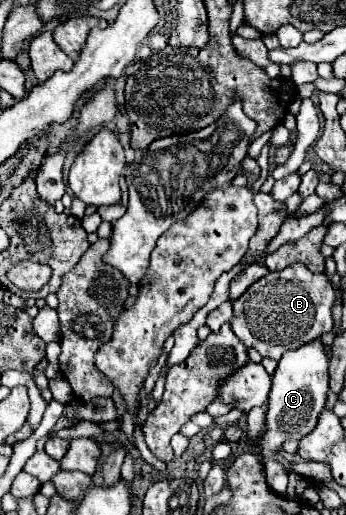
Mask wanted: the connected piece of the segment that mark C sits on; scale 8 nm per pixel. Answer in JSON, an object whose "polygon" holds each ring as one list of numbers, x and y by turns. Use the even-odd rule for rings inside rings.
{"polygon":[[317,338,309,344,303,344,297,350,285,352,281,356,277,370,273,374,273,388,269,396,269,410,267,410,267,430,263,434,263,440,259,444,261,458,265,464,265,478,273,492,279,496,285,496,287,490,287,470,283,464,275,460,277,452,281,450,281,444,285,440,301,440,301,436,309,434,315,424,317,416,321,414,329,390,329,356,325,350,325,344]]}

